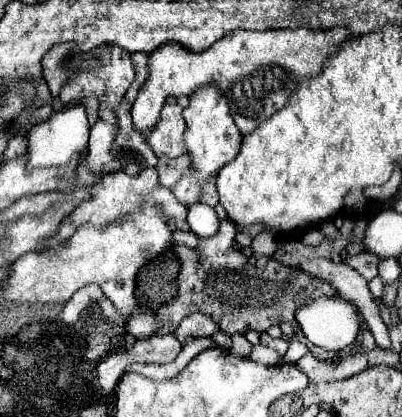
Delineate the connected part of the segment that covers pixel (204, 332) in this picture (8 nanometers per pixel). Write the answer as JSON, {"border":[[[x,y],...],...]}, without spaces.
{"border":[[[194,313],[194,315],[188,315],[180,325],[178,329],[174,331],[174,335],[180,339],[180,343],[184,343],[188,337],[210,337],[218,331],[218,325],[214,325],[214,321],[208,317],[208,315],[202,315],[202,313]]]}

